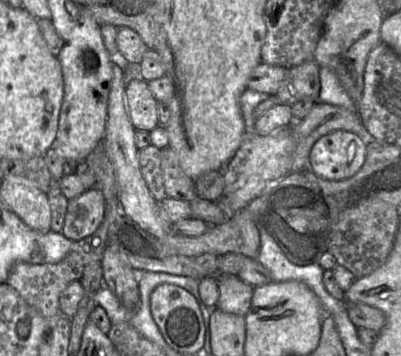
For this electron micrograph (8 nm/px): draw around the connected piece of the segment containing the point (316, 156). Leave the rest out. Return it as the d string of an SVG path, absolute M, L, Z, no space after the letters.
M336 130L319 138L309 157L309 169L323 179L338 181L354 176L366 160L367 142L359 135Z

